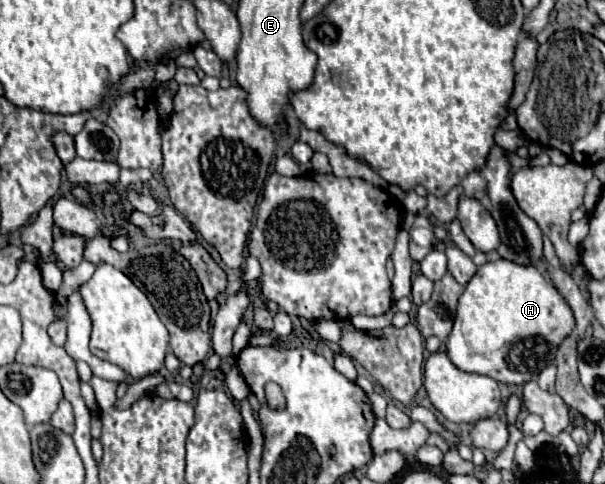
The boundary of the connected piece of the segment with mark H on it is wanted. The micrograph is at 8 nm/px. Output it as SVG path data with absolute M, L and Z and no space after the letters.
M495 260L483 264L465 286L465 292L459 298L451 336L447 340L447 354L459 370L483 374L505 384L525 384L539 376L539 372L547 366L547 358L549 364L553 362L561 340L565 340L567 334L573 334L573 330L573 310L539 268L533 268L531 264L513 264L511 260Z

